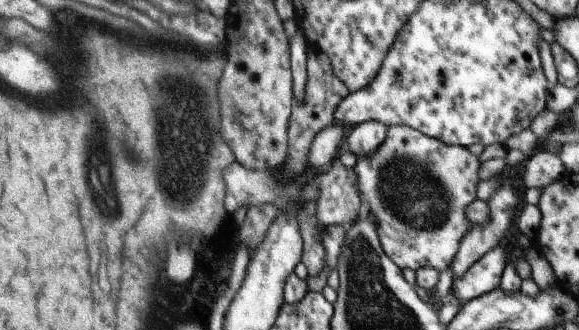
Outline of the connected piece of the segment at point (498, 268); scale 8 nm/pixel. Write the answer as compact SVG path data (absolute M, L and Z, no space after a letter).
M496 246L480 257L480 262L463 279L454 280L452 293L460 302L467 303L491 290L498 289L503 278L504 267L510 259L509 247Z

